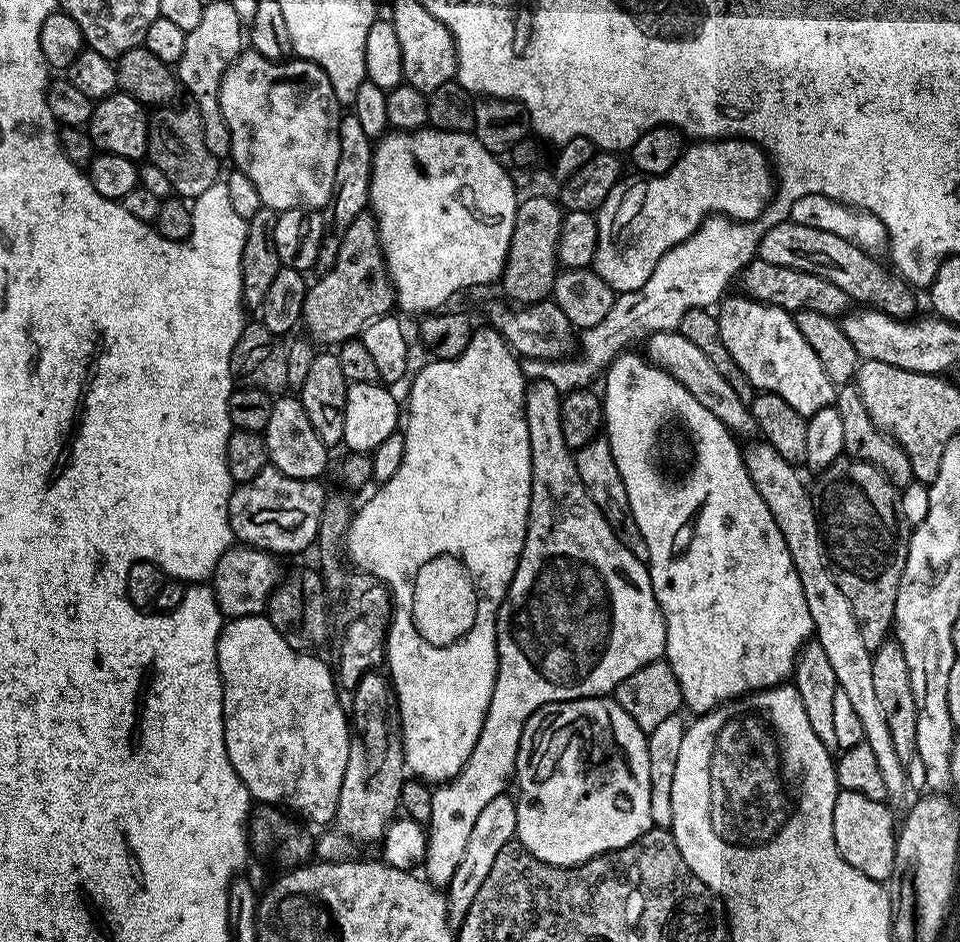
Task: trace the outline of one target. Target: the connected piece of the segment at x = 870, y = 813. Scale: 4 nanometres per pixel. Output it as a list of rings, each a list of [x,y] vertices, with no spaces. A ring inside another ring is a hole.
[[[854,790],[837,791],[834,798],[834,842],[838,846],[838,854],[854,866],[854,870],[862,870],[866,878],[888,882],[893,879],[896,870],[896,836],[898,833],[898,816],[888,809],[883,800],[866,798],[866,794],[858,794]]]

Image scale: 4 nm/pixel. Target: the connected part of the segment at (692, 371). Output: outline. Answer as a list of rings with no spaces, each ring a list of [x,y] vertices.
[[[673,330],[653,332],[647,340],[647,359],[657,368],[669,372],[678,382],[682,382],[682,386],[686,386],[686,390],[690,390],[690,394],[694,394],[694,398],[698,398],[698,402],[702,402],[702,406],[706,406],[706,410],[714,414],[714,418],[721,420],[737,437],[743,438],[756,432],[751,407],[744,404],[742,398],[738,398],[738,394],[734,394],[734,388],[730,386],[730,382],[726,382],[726,378],[718,374],[718,370],[706,359],[706,354],[702,354],[702,350],[698,350],[698,346],[690,342],[690,338],[683,336],[679,330]]]

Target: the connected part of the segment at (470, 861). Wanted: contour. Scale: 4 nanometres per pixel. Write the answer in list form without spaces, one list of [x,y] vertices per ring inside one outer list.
[[[505,794],[494,798],[494,802],[489,802],[482,809],[482,814],[478,814],[478,822],[474,822],[474,830],[466,841],[462,862],[458,862],[458,870],[446,889],[448,914],[453,921],[459,922],[464,919],[474,898],[478,898],[478,890],[482,890],[482,882],[486,882],[486,874],[490,874],[490,866],[494,866],[494,858],[498,858],[498,850],[513,843],[515,834],[516,802],[511,795]]]

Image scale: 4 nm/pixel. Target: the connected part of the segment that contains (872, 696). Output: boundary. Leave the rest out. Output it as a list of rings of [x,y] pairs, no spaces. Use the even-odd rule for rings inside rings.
[[[752,444],[743,449],[742,455],[758,494],[762,494],[762,502],[766,502],[770,514],[774,514],[778,530],[782,530],[782,538],[786,538],[786,550],[790,550],[794,570],[798,570],[798,582],[802,582],[802,594],[806,594],[806,610],[810,610],[815,643],[820,644],[822,650],[826,650],[826,658],[830,658],[830,666],[834,670],[837,689],[849,696],[858,713],[864,731],[864,743],[870,746],[870,750],[874,750],[874,759],[877,760],[882,778],[886,781],[888,795],[895,798],[903,792],[907,793],[908,770],[894,751],[890,726],[886,726],[886,714],[883,713],[874,690],[873,649],[868,648],[866,642],[862,642],[854,610],[850,610],[850,601],[846,594],[842,594],[842,586],[834,582],[832,565],[828,563],[828,552],[824,549],[823,538],[820,537],[809,485],[804,485],[803,478],[796,473],[799,471],[769,444]]]

